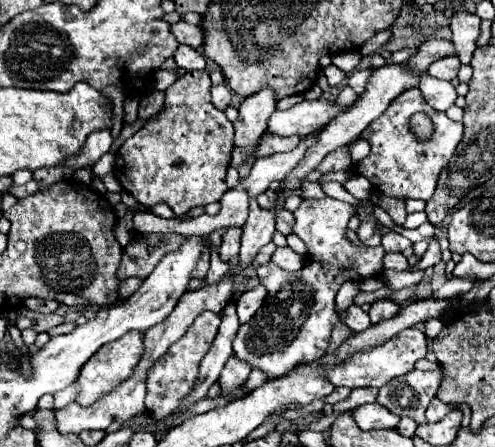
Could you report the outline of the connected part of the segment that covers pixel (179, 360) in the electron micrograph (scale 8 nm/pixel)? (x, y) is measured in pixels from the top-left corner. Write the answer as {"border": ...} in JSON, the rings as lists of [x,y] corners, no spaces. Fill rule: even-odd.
{"border":[[[203,312],[195,318],[195,322],[191,324],[191,328],[187,330],[187,334],[175,342],[165,356],[161,356],[155,366],[151,368],[151,372],[147,372],[147,398],[145,398],[145,406],[147,406],[147,414],[155,420],[165,418],[169,412],[173,412],[181,400],[185,400],[191,390],[197,384],[199,378],[199,364],[203,360],[203,356],[209,352],[211,342],[215,340],[215,332],[219,330],[219,320],[221,316],[215,312]]]}

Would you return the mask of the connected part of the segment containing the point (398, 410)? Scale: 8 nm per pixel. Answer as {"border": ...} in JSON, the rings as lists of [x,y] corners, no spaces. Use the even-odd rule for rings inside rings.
{"border":[[[411,370],[391,382],[387,382],[383,388],[379,388],[377,402],[399,416],[409,416],[413,420],[427,422],[425,410],[429,402],[435,398],[437,388],[443,380],[443,372],[431,370]]]}

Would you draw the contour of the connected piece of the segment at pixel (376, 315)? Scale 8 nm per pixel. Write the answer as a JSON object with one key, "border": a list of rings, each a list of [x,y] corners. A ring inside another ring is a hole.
{"border":[[[377,300],[371,304],[371,310],[369,310],[369,316],[371,316],[371,322],[373,324],[379,324],[383,320],[391,320],[395,318],[399,312],[399,306],[393,304],[391,300]]]}

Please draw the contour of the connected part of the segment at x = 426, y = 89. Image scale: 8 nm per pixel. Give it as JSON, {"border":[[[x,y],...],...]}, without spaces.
{"border":[[[427,72],[419,76],[419,86],[417,88],[421,90],[425,102],[435,110],[447,110],[457,98],[457,92],[451,86],[451,82],[433,78]]]}

